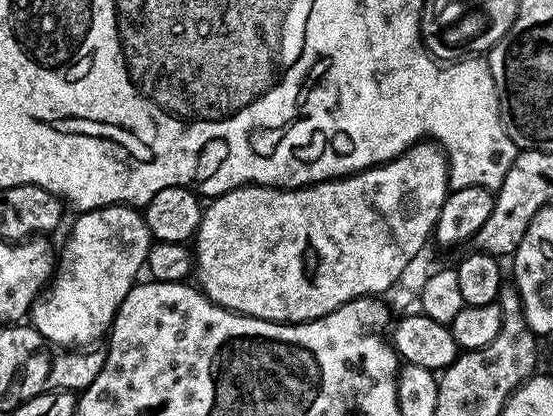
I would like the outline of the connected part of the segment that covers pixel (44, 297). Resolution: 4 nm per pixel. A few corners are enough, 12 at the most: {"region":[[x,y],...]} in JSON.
{"region":[[131,206],[78,213],[31,327],[108,335],[153,243]]}

